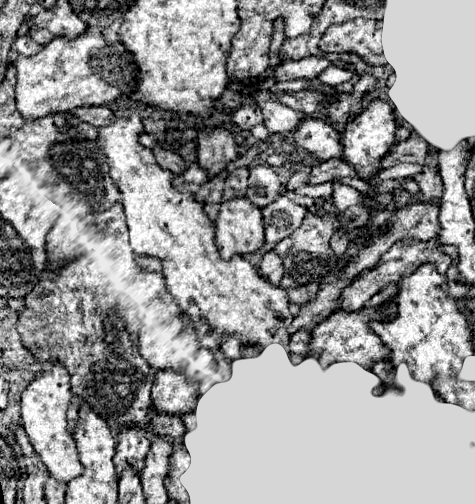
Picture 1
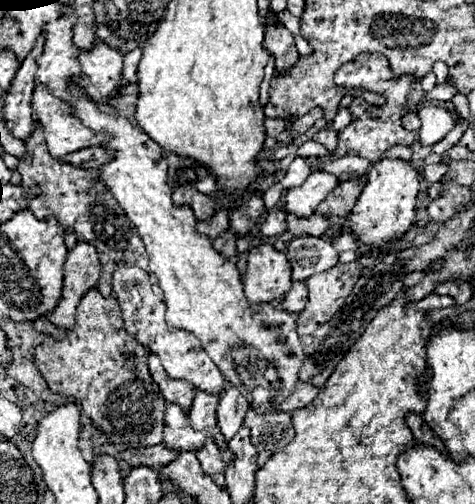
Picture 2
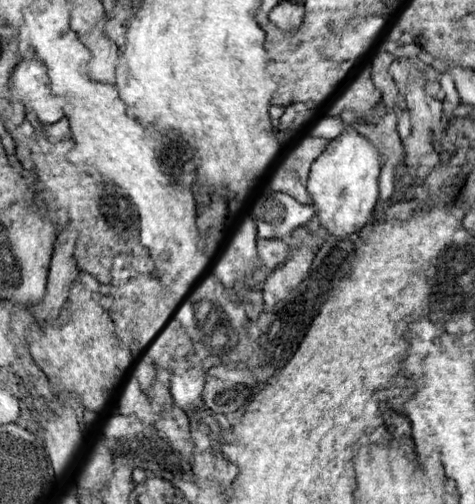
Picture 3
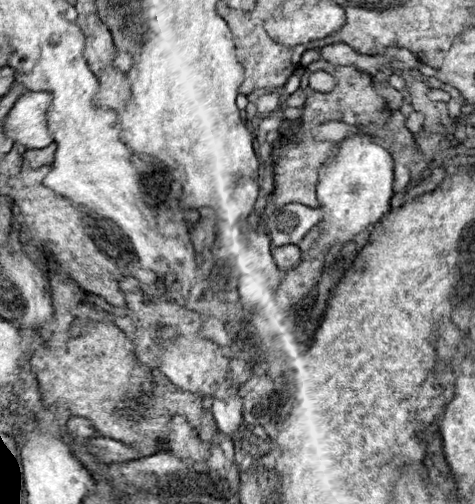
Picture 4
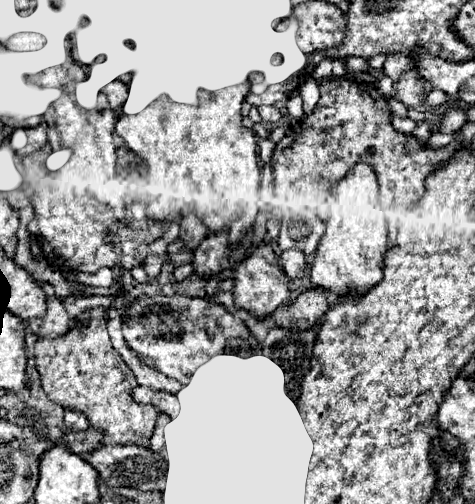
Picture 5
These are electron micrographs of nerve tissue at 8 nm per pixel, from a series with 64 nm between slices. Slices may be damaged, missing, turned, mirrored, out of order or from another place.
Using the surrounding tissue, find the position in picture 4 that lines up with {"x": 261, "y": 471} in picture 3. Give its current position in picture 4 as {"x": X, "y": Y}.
{"x": 297, "y": 475}

